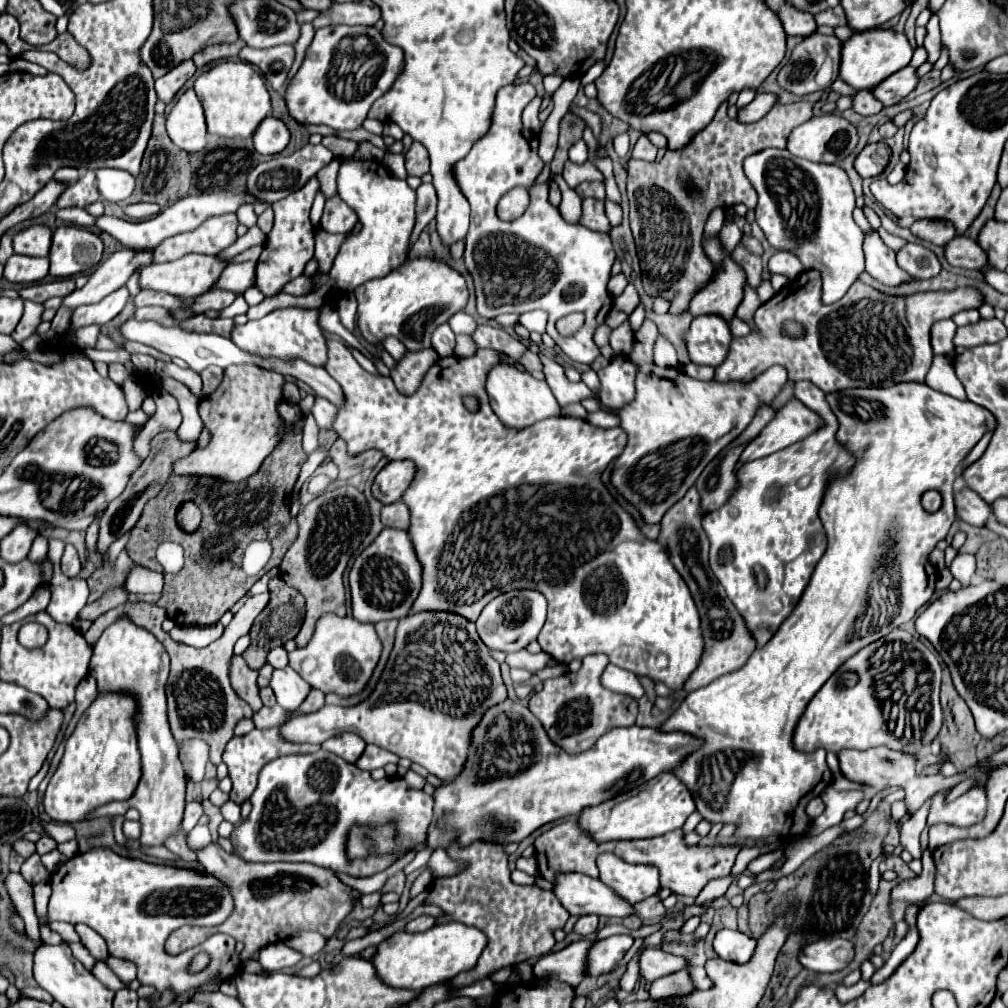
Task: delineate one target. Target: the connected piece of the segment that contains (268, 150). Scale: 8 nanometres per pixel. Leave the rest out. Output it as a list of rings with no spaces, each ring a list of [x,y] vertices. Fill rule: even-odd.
[[[266,117],[266,121],[254,133],[254,147],[262,155],[278,155],[290,143],[290,131],[284,121]]]

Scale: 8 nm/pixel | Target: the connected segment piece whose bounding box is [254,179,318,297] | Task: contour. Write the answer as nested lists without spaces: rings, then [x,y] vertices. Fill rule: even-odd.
[[[310,179],[302,189],[296,193],[272,203],[274,209],[274,229],[270,231],[266,239],[266,247],[260,255],[260,261],[256,265],[256,287],[266,295],[276,295],[288,281],[302,275],[306,263],[314,255],[314,229],[310,221],[310,207],[314,203],[314,197],[318,193],[318,181]]]

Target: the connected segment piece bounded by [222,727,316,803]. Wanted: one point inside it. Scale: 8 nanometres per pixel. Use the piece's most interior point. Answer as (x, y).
(245, 755)

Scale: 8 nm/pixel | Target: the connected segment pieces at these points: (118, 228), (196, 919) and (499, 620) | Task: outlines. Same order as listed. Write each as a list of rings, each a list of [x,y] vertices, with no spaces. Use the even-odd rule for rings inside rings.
[[[222,191],[222,193],[208,193],[208,195],[192,195],[192,197],[184,197],[180,201],[176,201],[174,205],[166,207],[164,211],[160,211],[156,217],[146,219],[146,221],[124,221],[118,217],[110,217],[110,215],[102,215],[96,219],[96,227],[100,231],[106,231],[108,235],[112,235],[114,239],[118,239],[124,247],[134,249],[134,251],[148,251],[148,249],[156,249],[160,245],[160,241],[184,233],[184,231],[192,231],[196,229],[204,219],[208,219],[210,215],[220,215],[220,213],[234,213],[242,203],[256,203],[256,199],[248,197],[248,193],[230,193],[230,191]]]
[[[94,847],[68,859],[52,875],[50,885],[48,921],[86,923],[92,927],[106,939],[112,957],[136,963],[142,985],[154,985],[160,993],[170,987],[176,995],[192,987],[214,991],[224,979],[238,973],[236,951],[228,935],[214,935],[202,945],[178,955],[164,951],[164,941],[174,929],[182,925],[220,925],[232,915],[234,899],[228,885],[206,871],[146,863],[142,859],[122,857],[108,847]],[[198,953],[208,953],[210,963],[206,969],[190,973],[190,963]]]
[[[520,589],[520,591],[510,591],[492,599],[480,613],[476,621],[476,629],[478,629],[480,639],[490,649],[512,653],[512,651],[524,649],[530,641],[534,641],[544,621],[546,621],[546,597],[540,591]]]

